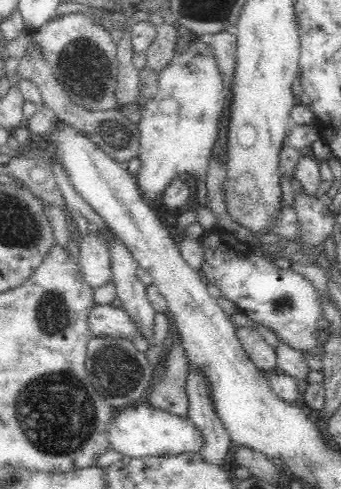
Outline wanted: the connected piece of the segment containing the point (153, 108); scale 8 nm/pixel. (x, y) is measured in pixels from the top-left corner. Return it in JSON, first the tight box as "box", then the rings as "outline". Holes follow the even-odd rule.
{"box":[134,39,227,208],"outline":[[[198,39],[191,40],[182,51],[175,51],[173,58],[163,66],[157,78],[158,92],[155,98],[141,110],[138,122],[140,168],[134,174],[140,194],[146,200],[161,198],[163,190],[179,174],[193,174],[196,180],[198,204],[208,208],[208,190],[206,186],[208,162],[217,140],[219,119],[225,108],[227,82],[223,78],[210,43]],[[163,100],[175,100],[179,110],[175,114],[159,110]]]}

